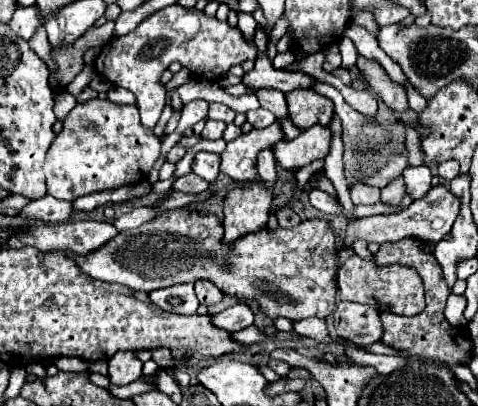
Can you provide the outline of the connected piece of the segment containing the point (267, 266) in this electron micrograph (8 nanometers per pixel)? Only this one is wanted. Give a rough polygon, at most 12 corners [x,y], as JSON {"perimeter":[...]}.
{"perimeter":[[171,209],[75,263],[133,291],[211,281],[291,321],[335,311],[325,219],[223,245]]}

